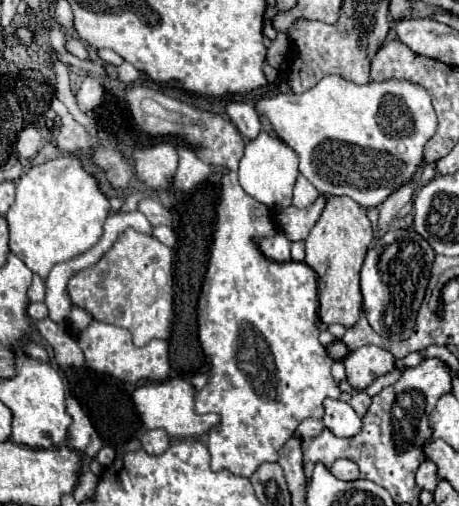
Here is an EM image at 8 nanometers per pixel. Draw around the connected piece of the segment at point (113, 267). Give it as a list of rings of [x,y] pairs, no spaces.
[[[129,227],[119,235],[113,247],[99,259],[99,263],[75,273],[69,279],[67,291],[71,303],[89,311],[97,321],[129,329],[133,335],[133,343],[137,347],[149,343],[151,339],[167,339],[171,333],[173,317],[173,251],[153,235],[143,235]]]

